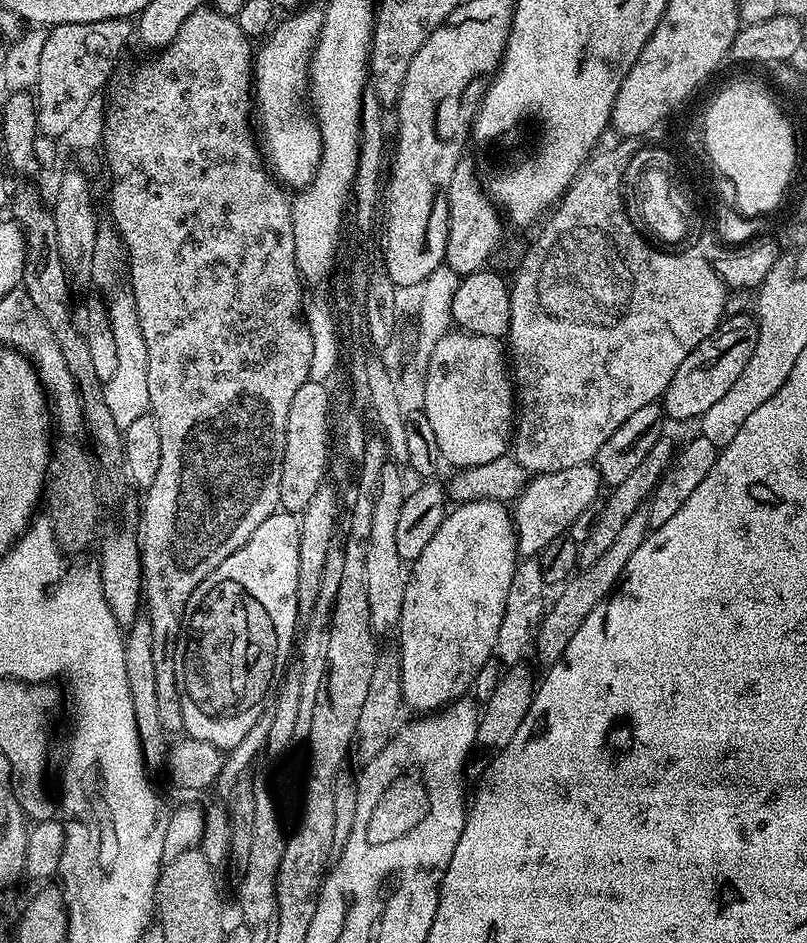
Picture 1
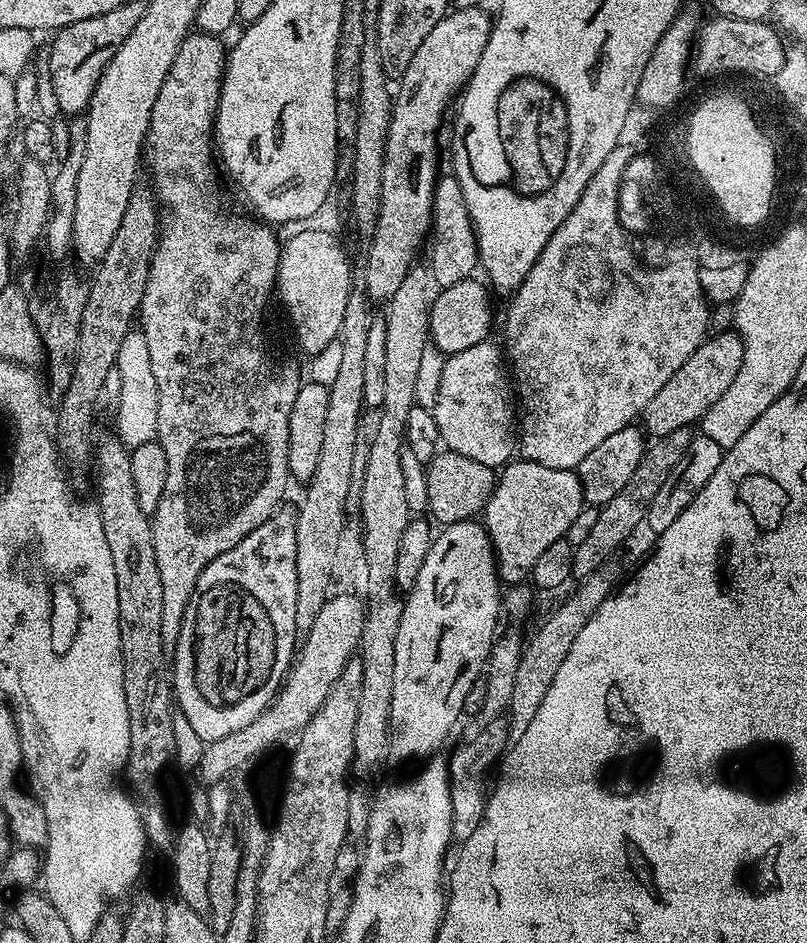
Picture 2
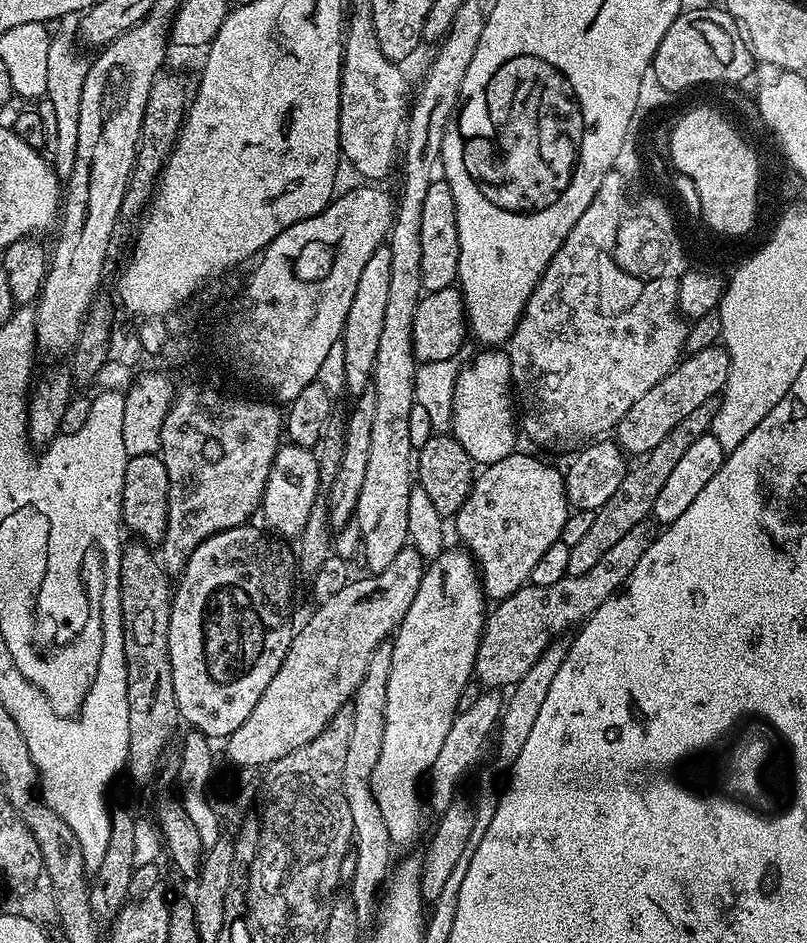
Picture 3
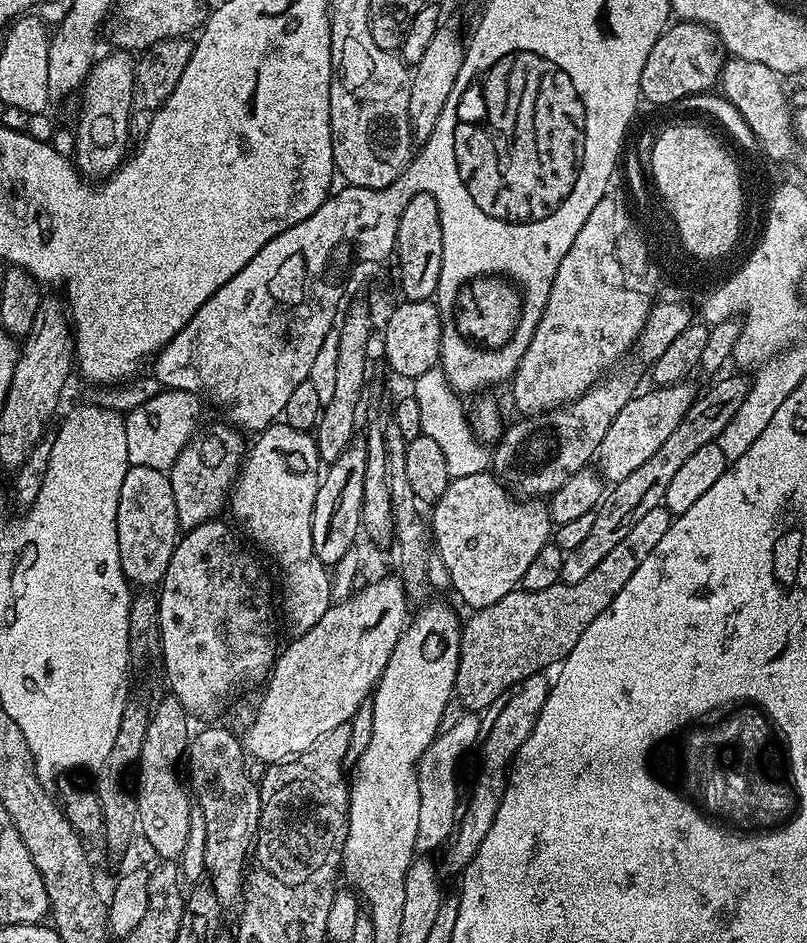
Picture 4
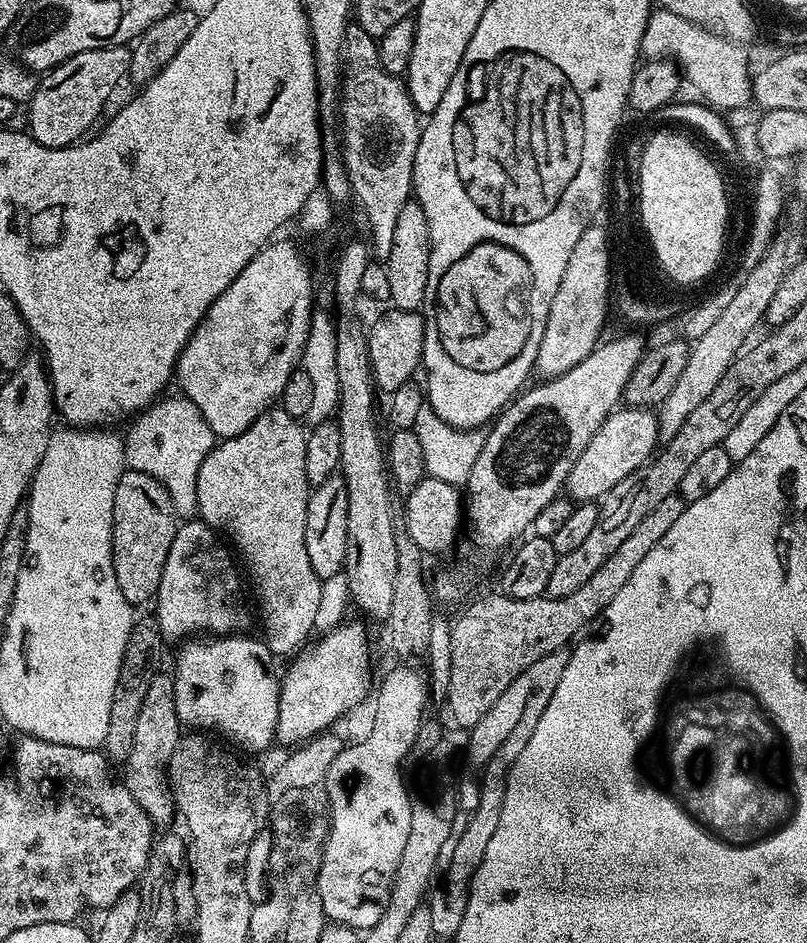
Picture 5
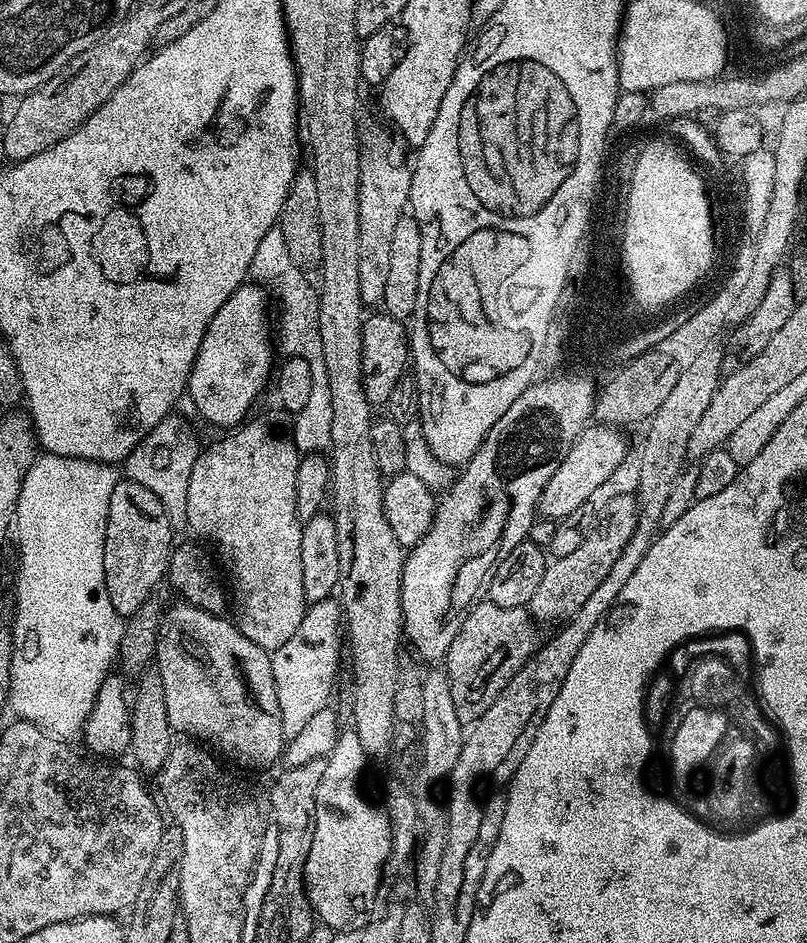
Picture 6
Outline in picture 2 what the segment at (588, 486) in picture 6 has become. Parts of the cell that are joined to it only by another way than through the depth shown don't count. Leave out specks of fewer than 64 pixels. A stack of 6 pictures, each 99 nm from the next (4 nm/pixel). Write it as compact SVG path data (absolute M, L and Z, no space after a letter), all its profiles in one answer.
M733 330L730 332L717 332L709 335L704 343L682 362L682 367L646 402L642 413L642 428L649 437L665 436L679 428L687 428L695 425L722 398L722 393L730 387L730 382L734 382L734 377L738 375L738 370L742 366L742 338Z

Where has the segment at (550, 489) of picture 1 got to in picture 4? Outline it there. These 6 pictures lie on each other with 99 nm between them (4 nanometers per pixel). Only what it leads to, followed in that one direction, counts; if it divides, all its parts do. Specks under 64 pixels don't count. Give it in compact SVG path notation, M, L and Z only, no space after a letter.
M491 471L452 478L430 510L434 552L446 564L451 591L460 595L468 610L494 606L506 594L517 591L530 562L534 562L538 550L550 542L554 532L543 499L513 498Z

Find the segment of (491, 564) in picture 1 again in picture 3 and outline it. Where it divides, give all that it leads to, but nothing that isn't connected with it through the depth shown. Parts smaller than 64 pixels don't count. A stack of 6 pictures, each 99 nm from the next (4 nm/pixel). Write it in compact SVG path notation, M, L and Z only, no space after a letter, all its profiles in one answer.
M445 547L444 550L427 561L424 569L424 577L418 586L418 594L414 594L414 602L410 602L410 610L406 610L406 618L402 618L400 627L394 633L392 645L392 665L390 666L390 686L386 686L386 730L382 734L382 754L378 754L378 762L374 766L372 775L372 789L374 798L378 802L378 810L382 810L382 818L386 820L386 830L393 845L408 844L420 832L420 779L425 779L426 773L431 769L434 758L438 758L438 750L442 750L442 742L446 734L450 734L450 726L454 722L456 713L460 708L462 690L473 679L476 670L476 655L480 645L480 635L484 632L484 622L486 619L486 597L483 588L480 587L480 574L476 566L476 561L472 558L472 553L463 547Z

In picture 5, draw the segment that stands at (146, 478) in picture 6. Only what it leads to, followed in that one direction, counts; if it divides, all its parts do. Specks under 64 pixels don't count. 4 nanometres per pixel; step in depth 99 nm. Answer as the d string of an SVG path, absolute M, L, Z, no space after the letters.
M183 394L165 395L145 408L131 421L132 429L123 437L124 462L131 471L150 474L170 494L177 517L181 521L197 515L196 475L205 458L212 453L218 437L202 418L202 410Z

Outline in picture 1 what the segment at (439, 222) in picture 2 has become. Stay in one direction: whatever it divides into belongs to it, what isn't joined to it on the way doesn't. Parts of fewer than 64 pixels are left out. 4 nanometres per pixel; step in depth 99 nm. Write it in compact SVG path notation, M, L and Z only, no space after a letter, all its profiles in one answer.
M468 158L461 159L460 165L456 167L456 179L450 182L450 186L448 187L448 233L446 234L446 250L444 251L444 264L450 269L454 270L454 274L461 278L465 276L469 276L471 272L481 271L485 267L484 264L488 259L492 256L492 251L495 250L496 247L500 244L500 220L502 224L502 216L498 211L495 204L491 203L488 199L487 191L482 187L481 181L479 179L472 180L472 164L468 161Z

